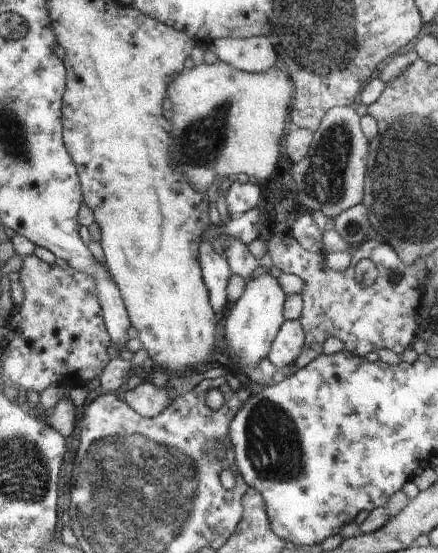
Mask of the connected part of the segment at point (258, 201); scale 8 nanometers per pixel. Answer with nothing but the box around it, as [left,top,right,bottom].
[226,179,263,218]

